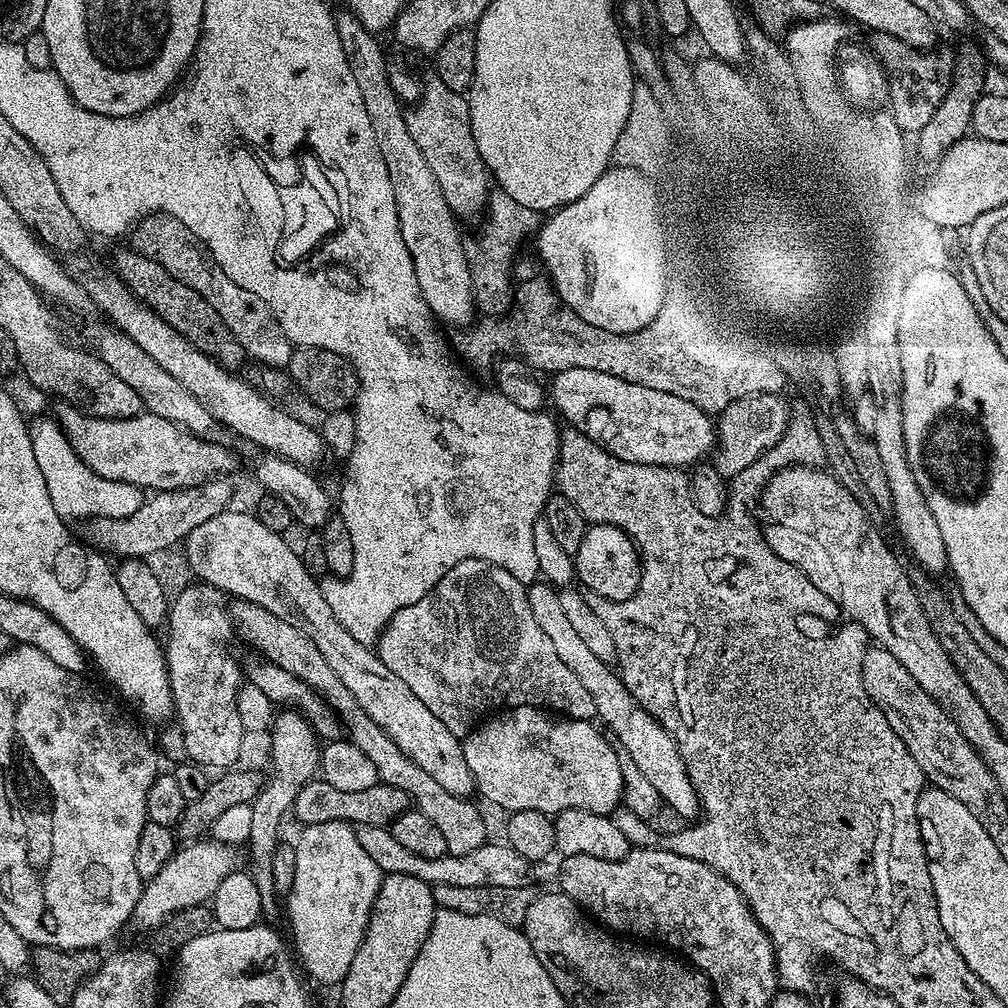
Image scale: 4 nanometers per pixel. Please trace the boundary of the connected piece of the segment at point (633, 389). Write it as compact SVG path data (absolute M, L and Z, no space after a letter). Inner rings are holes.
M571 368L555 373L551 380L552 385L549 383L546 388L550 404L568 419L567 423L571 427L577 428L594 443L601 444L611 456L616 456L619 460L684 470L687 469L687 464L699 465L703 461L700 459L707 452L709 455L717 445L713 417L694 406L694 402L678 398L678 394L666 394L666 390L650 390L650 386L638 386L638 382L626 382L614 374L602 374L602 370Z

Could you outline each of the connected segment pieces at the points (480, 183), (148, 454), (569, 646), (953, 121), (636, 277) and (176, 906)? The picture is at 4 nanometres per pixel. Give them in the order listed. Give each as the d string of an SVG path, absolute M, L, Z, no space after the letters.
M429 78L423 81L422 95L413 108L416 109L407 113L408 129L414 142L418 142L418 150L426 154L426 162L430 162L434 178L438 178L438 186L442 186L446 202L460 218L474 215L479 208L481 211L490 195L490 173L474 142L467 99L461 93L450 90L450 86L441 80Z
M67 402L57 403L55 419L58 421L60 429L66 434L66 438L70 442L70 446L76 451L80 457L84 459L84 464L90 466L96 474L111 480L122 480L127 484L132 484L135 488L141 490L151 490L153 493L165 492L166 490L178 490L179 488L189 488L190 486L198 486L202 482L219 477L232 464L232 452L228 448L223 448L222 445L216 444L215 439L205 438L202 436L195 436L192 432L187 432L185 428L179 428L174 422L166 422L166 418L158 418L158 414L144 410L138 416L131 416L125 420L111 420L110 418L102 418L101 416L93 416L87 411L81 410L77 405L69 404Z
M547 582L527 585L527 589L534 622L538 622L539 628L550 637L558 658L562 658L563 664L582 681L582 686L586 686L590 698L594 698L599 723L614 737L627 763L642 770L642 775L654 785L654 790L658 790L661 801L667 807L669 804L684 822L695 821L702 812L700 799L696 787L690 782L690 774L686 770L684 759L681 758L672 735L630 694L630 690L620 678L619 671L615 667L598 662L598 658L582 642L582 638L578 638L578 634L562 610L560 592Z
M979 43L962 45L960 56L958 52L954 60L952 84L948 88L946 98L942 98L942 102L938 106L938 110L934 110L934 115L930 118L930 122L926 122L926 126L922 126L922 130L915 133L915 159L917 156L918 159L929 160L929 162L940 160L942 154L946 154L946 150L950 150L950 146L954 142L962 139L963 136L969 135L974 106L978 102L978 98L985 91L984 68L986 69L986 57L983 47Z
M609 167L608 171L602 174L602 178L598 178L598 182L594 182L594 186L590 186L590 190L586 190L586 194L582 194L582 198L578 198L574 202L570 202L565 208L557 208L541 223L538 231L535 233L536 252L540 255L540 260L544 263L543 271L556 288L557 294L565 308L572 308L574 314L578 314L578 318L582 318L582 322L590 322L590 326L598 326L598 330L610 330L614 334L630 334L642 330L646 326L650 326L650 322L656 320L658 310L662 310L662 298L668 289L668 278L670 269L668 269L668 256L670 260L670 252L664 249L664 224L660 221L660 204L656 201L656 188L649 177L644 176L638 170L633 168L617 168Z
M201 838L177 847L176 853L141 887L138 906L134 906L131 923L140 928L159 929L172 915L187 907L207 905L222 886L222 878L237 871L240 860L237 845L223 844L211 838Z

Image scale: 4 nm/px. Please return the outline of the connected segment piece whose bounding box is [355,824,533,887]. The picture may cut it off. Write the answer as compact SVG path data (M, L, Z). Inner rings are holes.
M355 825L358 842L362 842L362 850L374 858L384 874L410 874L410 878L422 878L422 882L430 885L445 884L449 886L504 886L529 887L533 865L518 850L514 850L507 842L489 842L478 846L478 850L461 856L443 856L442 858L421 858L406 850L394 838L391 827L382 825Z

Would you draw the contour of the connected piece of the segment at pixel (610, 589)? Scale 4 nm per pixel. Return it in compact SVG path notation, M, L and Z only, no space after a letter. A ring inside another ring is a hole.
M594 524L584 529L582 546L574 553L576 580L589 588L589 593L607 600L625 600L640 585L640 549L625 532L613 524Z

